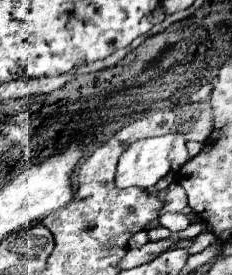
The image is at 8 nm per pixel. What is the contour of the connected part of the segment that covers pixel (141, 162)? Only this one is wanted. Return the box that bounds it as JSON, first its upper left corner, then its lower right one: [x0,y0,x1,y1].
[116,134,178,188]

